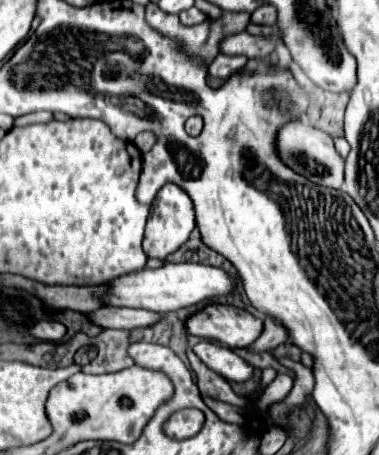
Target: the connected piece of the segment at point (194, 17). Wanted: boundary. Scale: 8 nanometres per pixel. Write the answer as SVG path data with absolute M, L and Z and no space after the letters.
M188 8L188 10L180 12L178 16L180 16L180 22L182 22L182 24L200 24L208 18L208 16L206 16L204 12L200 12L198 8Z

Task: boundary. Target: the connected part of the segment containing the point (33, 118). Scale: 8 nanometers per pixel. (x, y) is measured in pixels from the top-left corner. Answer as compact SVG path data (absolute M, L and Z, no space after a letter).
M34 112L34 114L26 114L14 120L14 126L24 126L24 124L36 124L36 122L50 122L54 120L52 112Z

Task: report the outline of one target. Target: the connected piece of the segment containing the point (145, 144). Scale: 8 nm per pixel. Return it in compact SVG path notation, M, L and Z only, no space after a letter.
M142 132L142 134L138 134L138 136L134 138L134 144L136 144L138 150L144 154L144 152L148 152L148 150L152 148L152 144L154 144L154 134Z

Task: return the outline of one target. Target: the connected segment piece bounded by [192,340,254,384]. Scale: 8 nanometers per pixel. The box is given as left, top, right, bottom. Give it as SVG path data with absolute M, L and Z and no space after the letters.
M202 340L194 348L194 354L216 374L228 382L246 382L254 376L254 368L230 348Z

